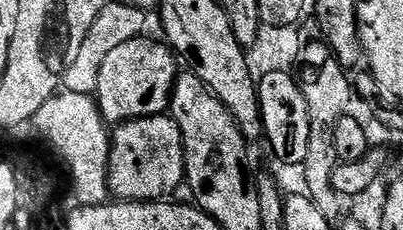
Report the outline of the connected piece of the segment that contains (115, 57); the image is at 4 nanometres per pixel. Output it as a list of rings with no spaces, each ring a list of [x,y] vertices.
[[[139,36],[117,45],[105,57],[105,65],[101,65],[101,73],[97,76],[93,95],[99,98],[99,114],[111,125],[164,114],[171,106],[171,90],[177,78],[175,63],[177,56],[170,46],[154,38]]]

